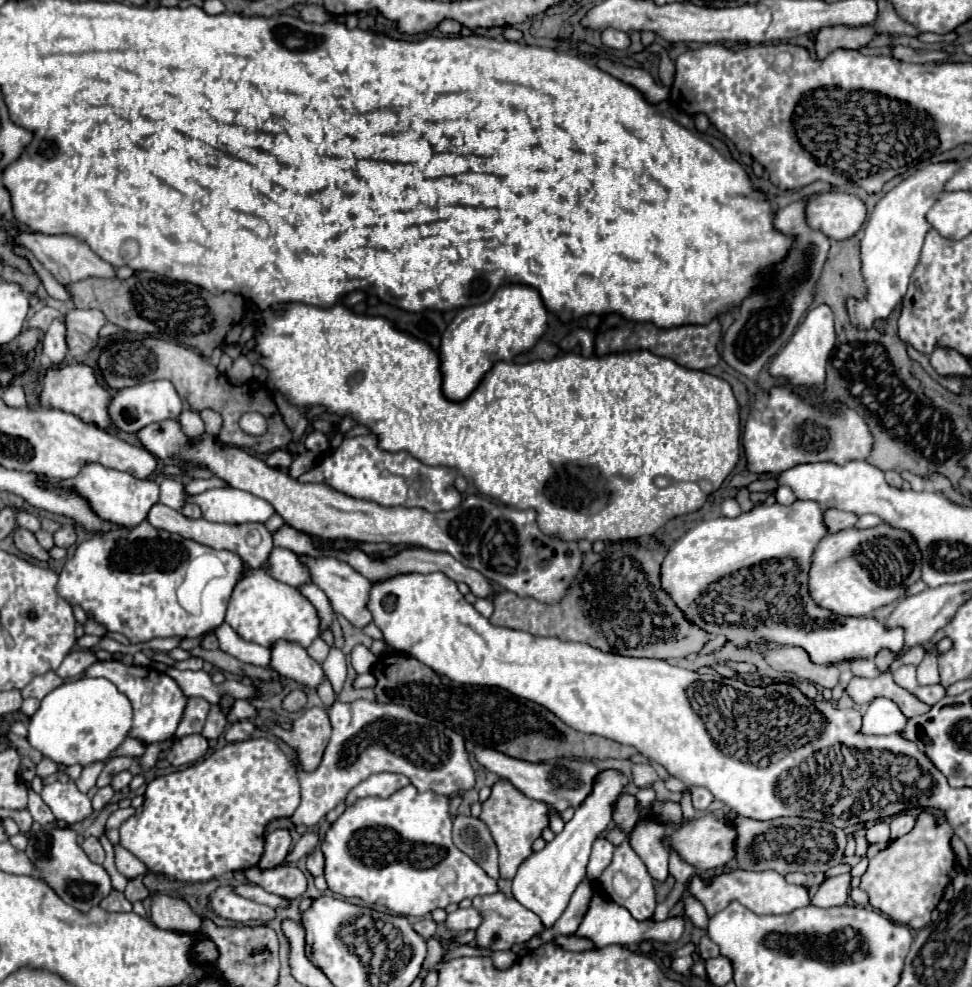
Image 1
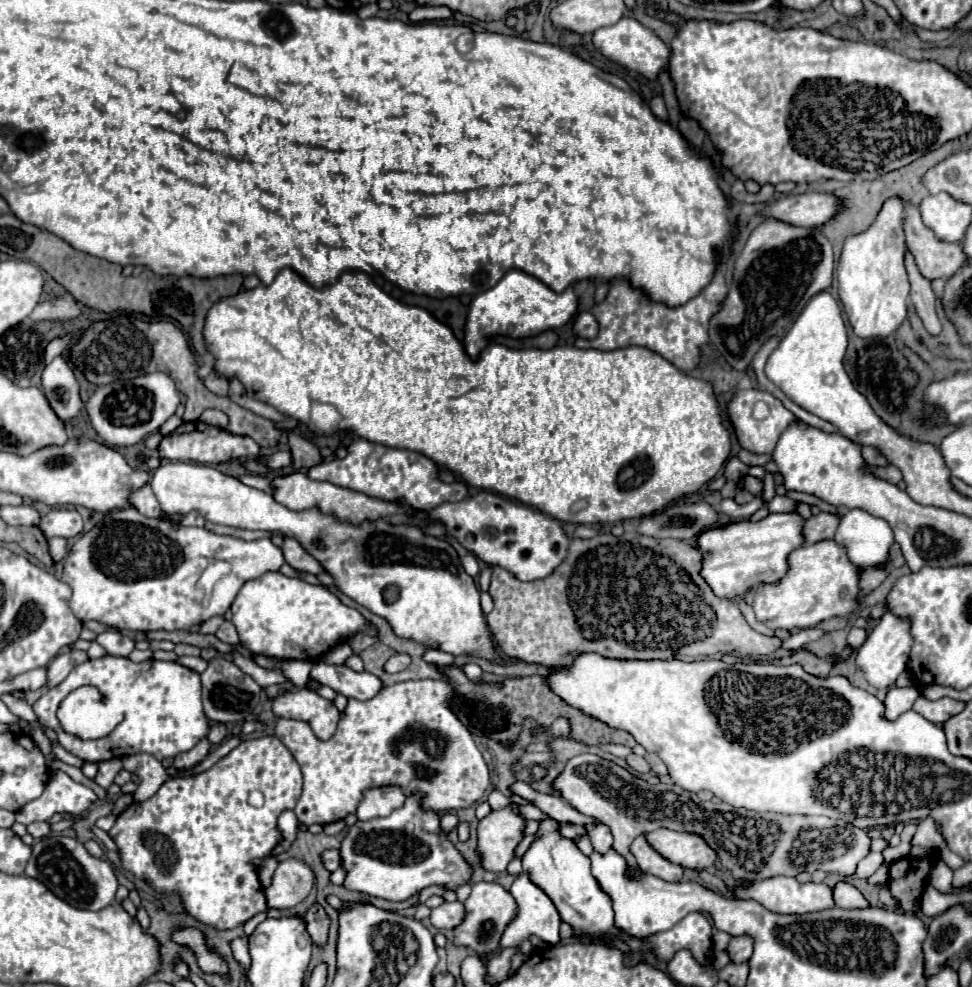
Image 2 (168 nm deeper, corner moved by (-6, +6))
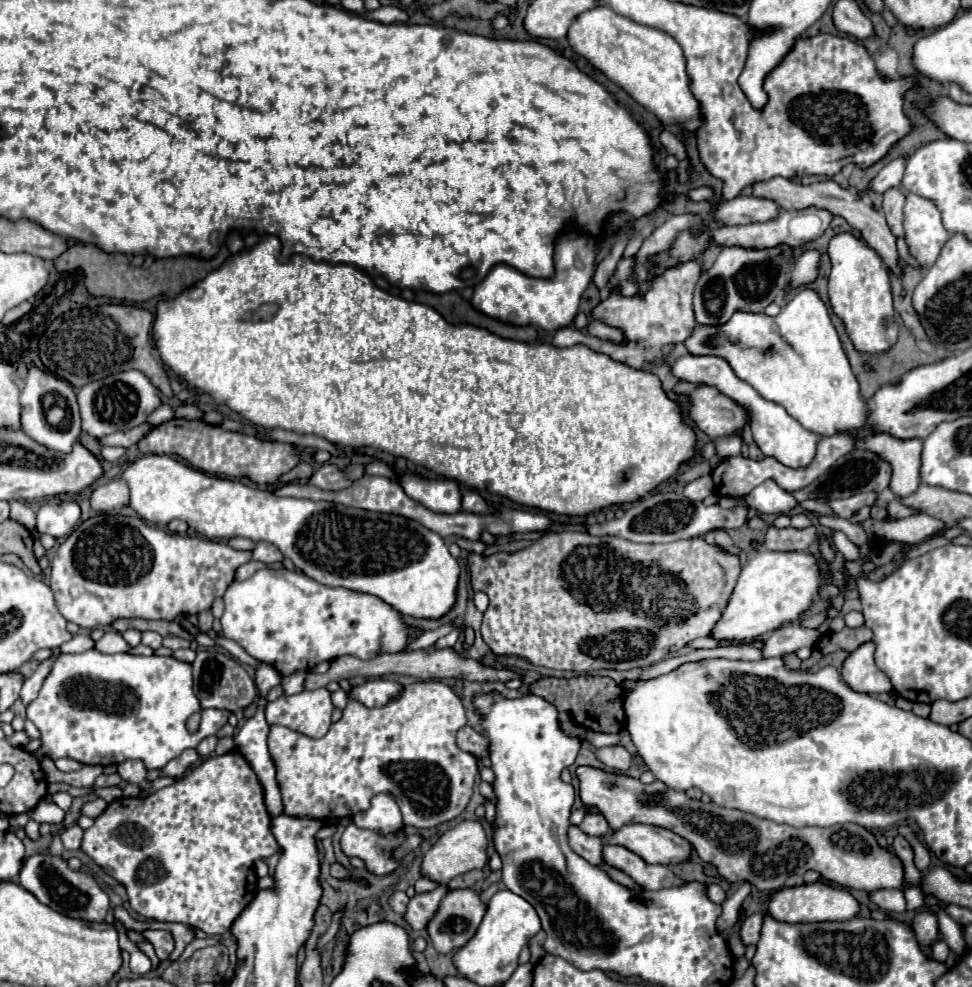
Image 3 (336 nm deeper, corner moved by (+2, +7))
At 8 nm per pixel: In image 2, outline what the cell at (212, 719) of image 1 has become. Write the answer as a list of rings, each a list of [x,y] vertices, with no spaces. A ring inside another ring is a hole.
[[[218,723],[218,725],[212,725],[212,727],[210,727],[208,741],[210,741],[210,743],[214,743],[214,745],[220,745],[220,743],[226,739],[226,735],[228,735],[228,729],[226,729],[226,725]]]

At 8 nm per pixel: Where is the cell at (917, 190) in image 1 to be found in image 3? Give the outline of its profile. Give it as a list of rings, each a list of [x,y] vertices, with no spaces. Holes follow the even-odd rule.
[[[842,232],[830,240],[828,256],[832,264],[830,280],[828,280],[828,296],[832,310],[846,324],[846,332],[854,344],[862,352],[884,352],[896,342],[898,324],[894,322],[894,304],[892,304],[892,288],[890,274],[880,258],[880,254],[870,248],[862,238]]]

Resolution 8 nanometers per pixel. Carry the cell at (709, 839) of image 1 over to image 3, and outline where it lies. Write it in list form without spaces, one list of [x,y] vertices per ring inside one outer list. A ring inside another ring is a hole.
[[[626,824],[620,832],[610,834],[610,844],[626,846],[648,864],[682,864],[692,854],[692,846],[682,836],[646,824]]]

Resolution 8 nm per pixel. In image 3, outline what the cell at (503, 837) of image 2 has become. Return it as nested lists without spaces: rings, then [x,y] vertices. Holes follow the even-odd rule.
[[[478,820],[474,822],[460,822],[452,830],[448,830],[440,840],[428,850],[422,862],[422,874],[438,884],[448,884],[454,876],[460,876],[464,872],[470,872],[474,868],[484,868],[488,864],[488,836]]]

